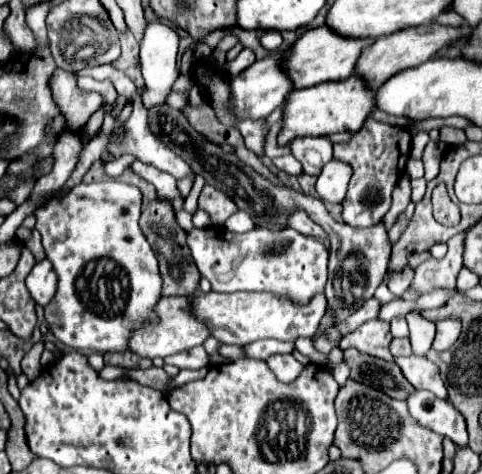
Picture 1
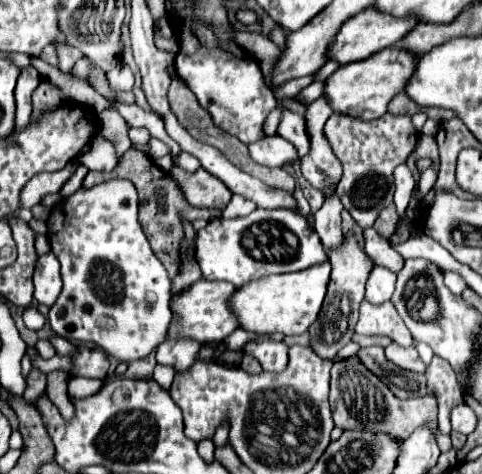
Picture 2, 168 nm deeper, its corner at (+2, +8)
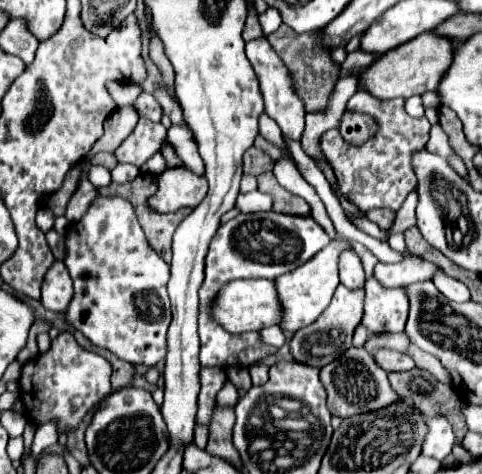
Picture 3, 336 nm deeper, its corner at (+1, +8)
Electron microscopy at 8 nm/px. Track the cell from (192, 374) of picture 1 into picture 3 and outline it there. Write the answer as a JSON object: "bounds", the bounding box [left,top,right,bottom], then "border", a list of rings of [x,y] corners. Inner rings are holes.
{"bounds":[31,420,59,457],"border":[[[53,420],[41,424],[37,428],[37,434],[35,434],[35,440],[33,440],[33,448],[31,448],[32,454],[36,457],[41,452],[45,452],[43,450],[43,444],[47,444],[47,448],[51,448],[53,440],[57,440],[57,434],[59,434],[59,430],[57,430],[57,424]]]}

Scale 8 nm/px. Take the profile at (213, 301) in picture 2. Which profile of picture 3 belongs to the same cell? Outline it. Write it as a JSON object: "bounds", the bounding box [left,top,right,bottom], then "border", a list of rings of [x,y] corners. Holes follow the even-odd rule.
{"bounds":[211,280,281,334],"border":[[[231,280],[219,290],[219,296],[215,296],[211,304],[211,318],[231,334],[243,334],[273,326],[277,324],[279,316],[281,306],[275,294],[273,280]]]}

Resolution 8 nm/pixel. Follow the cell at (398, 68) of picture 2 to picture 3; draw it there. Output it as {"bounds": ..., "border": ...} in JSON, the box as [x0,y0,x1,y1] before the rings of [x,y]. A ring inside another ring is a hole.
{"bounds":[359,32,453,100],"border":[[[433,32],[421,34],[377,58],[371,66],[359,70],[359,88],[371,92],[377,100],[393,100],[393,98],[411,98],[415,94],[423,94],[427,90],[435,90],[439,80],[443,78],[445,70],[451,64],[453,44],[437,36]]]}

